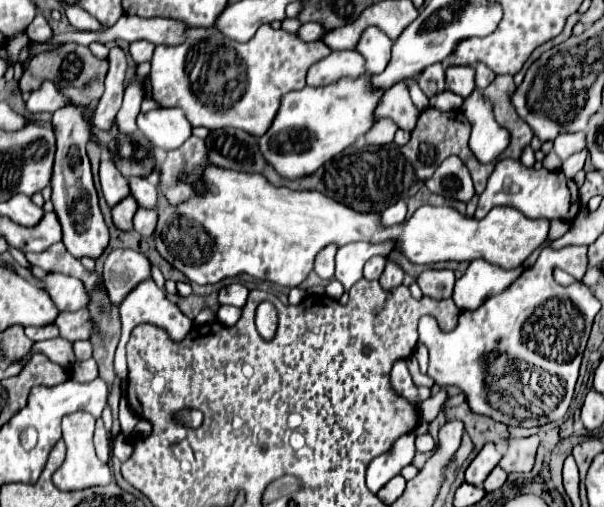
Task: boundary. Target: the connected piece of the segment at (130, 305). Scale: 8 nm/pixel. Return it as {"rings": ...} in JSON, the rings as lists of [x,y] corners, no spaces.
{"rings":[[[143,281],[143,283],[139,283],[135,289],[131,289],[131,293],[127,293],[127,297],[125,297],[125,299],[121,301],[121,305],[119,305],[119,315],[121,315],[121,341],[119,341],[117,347],[121,347],[121,349],[125,349],[129,333],[131,333],[133,327],[137,327],[139,323],[159,325],[159,327],[163,327],[163,329],[171,335],[171,339],[175,339],[175,341],[181,341],[181,339],[189,333],[189,329],[193,327],[193,321],[191,321],[189,317],[185,317],[185,315],[181,313],[181,309],[179,309],[177,305],[173,305],[173,303],[165,297],[165,291],[159,289],[153,281]]]}

